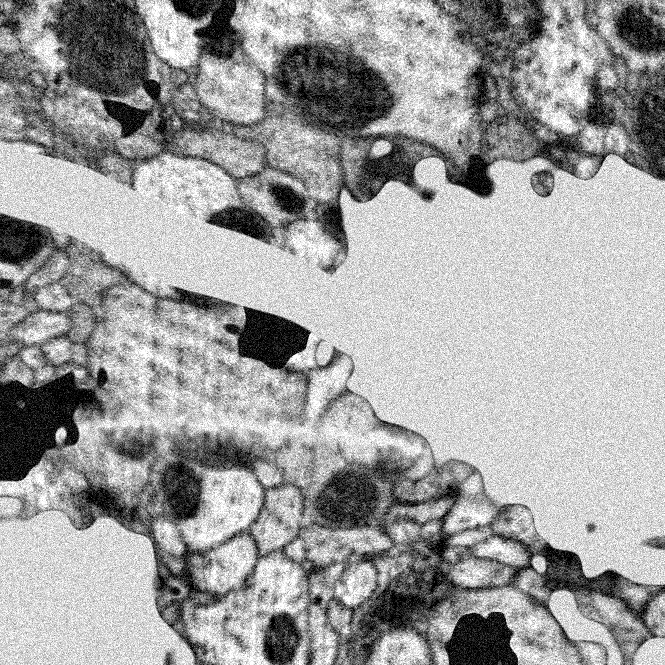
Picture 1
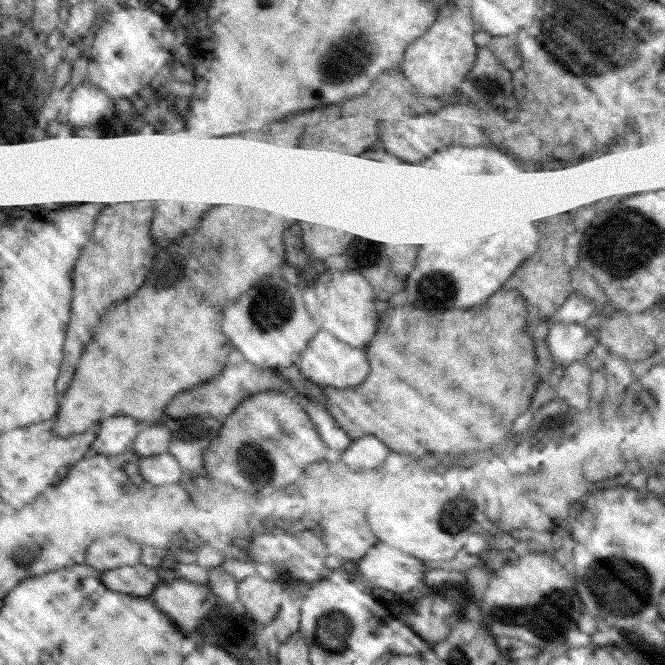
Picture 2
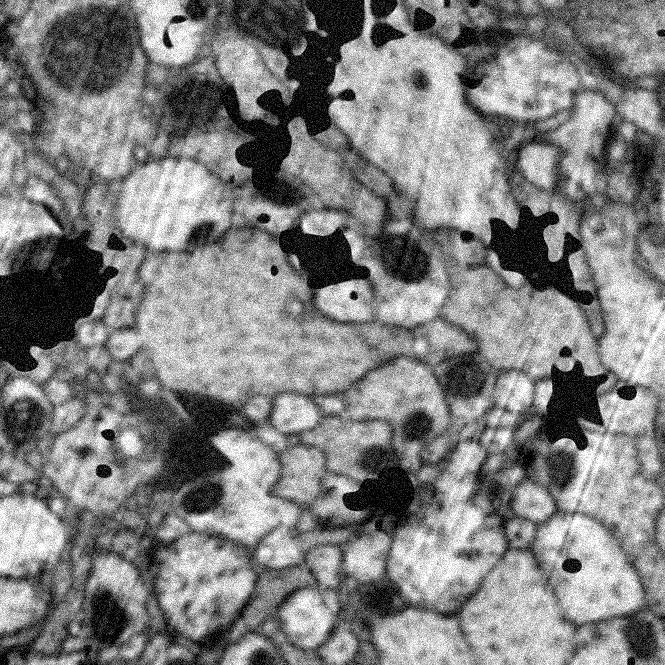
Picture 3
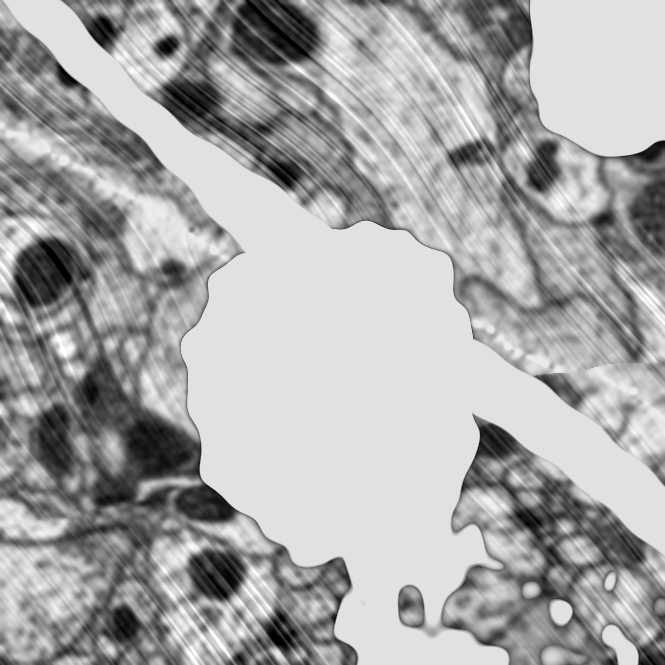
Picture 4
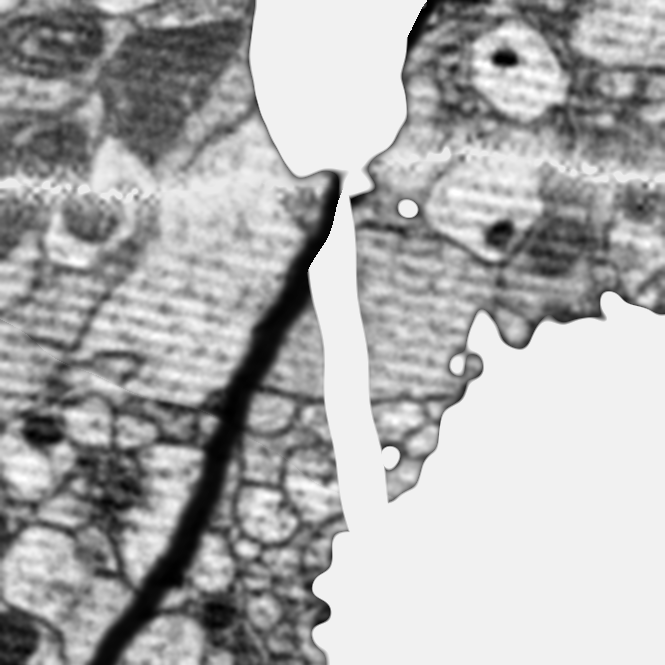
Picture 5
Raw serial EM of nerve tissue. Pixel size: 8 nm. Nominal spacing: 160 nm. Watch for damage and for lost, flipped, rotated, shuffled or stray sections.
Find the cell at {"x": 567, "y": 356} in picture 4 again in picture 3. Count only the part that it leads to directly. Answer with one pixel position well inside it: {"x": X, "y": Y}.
{"x": 545, "y": 331}

